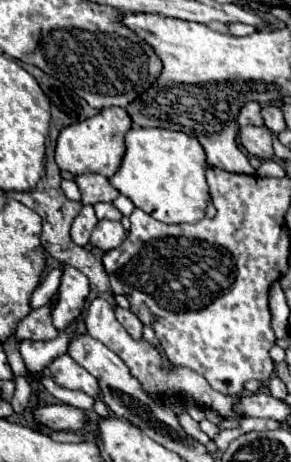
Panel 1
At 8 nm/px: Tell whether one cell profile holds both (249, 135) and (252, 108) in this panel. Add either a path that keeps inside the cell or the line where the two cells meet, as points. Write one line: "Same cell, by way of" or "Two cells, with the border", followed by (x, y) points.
Two cells, with the border (238, 127), (244, 127), (249, 125), (264, 125)

